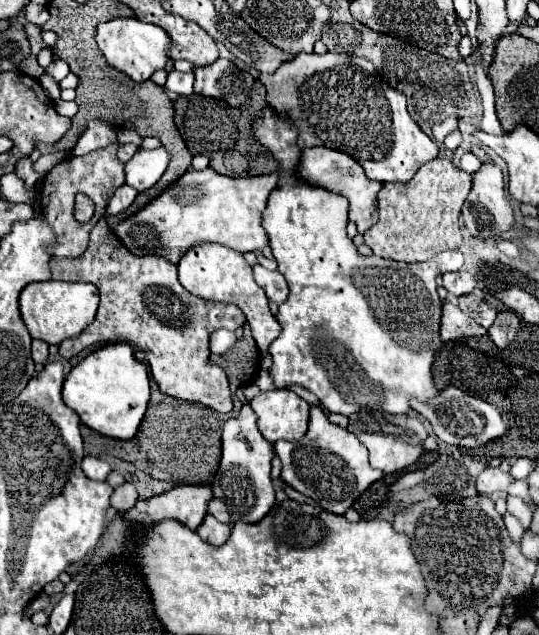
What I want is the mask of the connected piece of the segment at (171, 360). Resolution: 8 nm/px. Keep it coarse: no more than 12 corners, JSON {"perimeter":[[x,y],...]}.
{"perimeter":[[101,217],[53,279],[99,289],[71,359],[129,343],[165,395],[231,411],[209,337],[237,305],[189,293],[177,265],[137,257]]}

